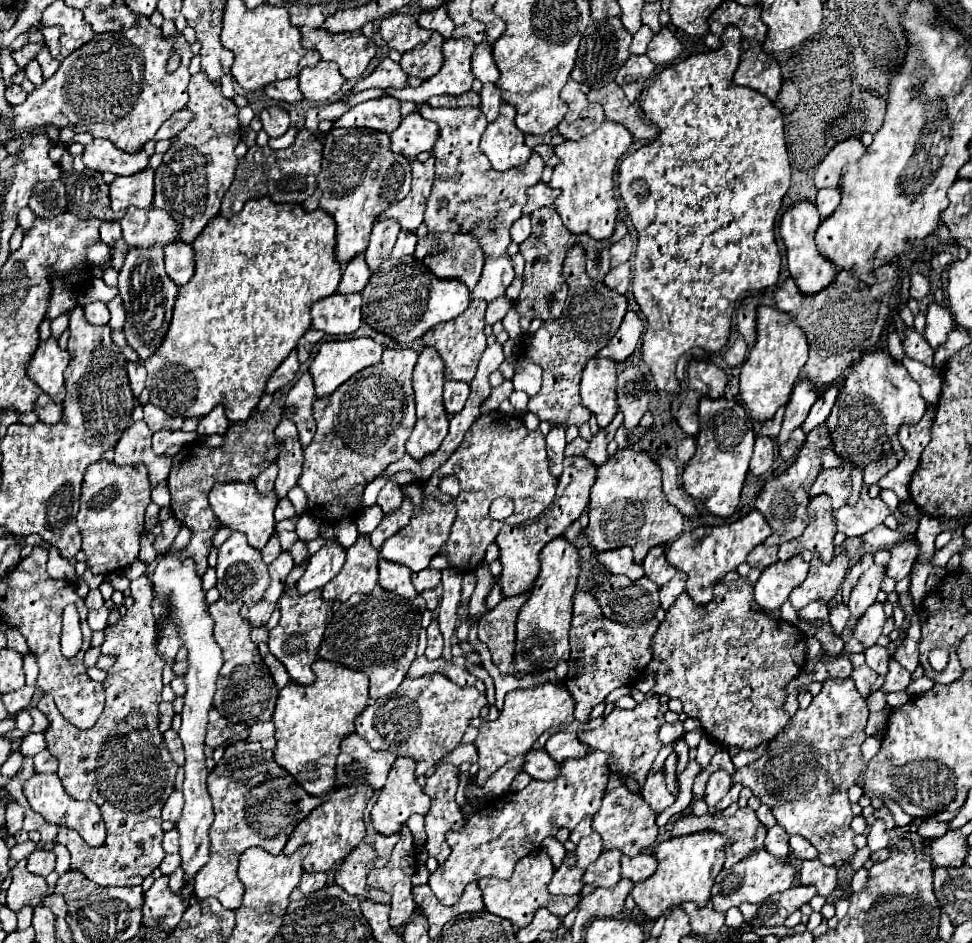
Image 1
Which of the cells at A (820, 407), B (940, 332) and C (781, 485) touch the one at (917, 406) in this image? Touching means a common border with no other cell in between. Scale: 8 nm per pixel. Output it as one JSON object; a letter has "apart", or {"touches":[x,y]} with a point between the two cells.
{"A":{"touches":[834,403]},"B":"apart","C":{"touches":[830,435]}}

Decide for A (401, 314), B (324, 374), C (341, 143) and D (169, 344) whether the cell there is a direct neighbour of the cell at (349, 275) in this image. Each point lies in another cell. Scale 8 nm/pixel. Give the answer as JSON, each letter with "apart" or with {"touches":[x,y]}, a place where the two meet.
{"A":{"touches":[366,283]},"B":"apart","C":{"touches":[353,258]},"D":{"touches":[340,279]}}

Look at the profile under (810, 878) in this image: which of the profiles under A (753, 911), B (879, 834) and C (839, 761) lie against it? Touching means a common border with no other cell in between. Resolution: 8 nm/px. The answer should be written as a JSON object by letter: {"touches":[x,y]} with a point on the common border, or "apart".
{"A":{"touches":[811,885]},"B":"apart","C":{"touches":[824,863]}}

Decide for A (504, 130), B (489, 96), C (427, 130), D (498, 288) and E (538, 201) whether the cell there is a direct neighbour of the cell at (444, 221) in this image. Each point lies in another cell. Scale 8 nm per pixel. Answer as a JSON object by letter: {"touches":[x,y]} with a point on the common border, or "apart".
{"A":{"touches":[489,161]},"B":{"touches":[483,114]},"C":{"touches":[433,123]},"D":{"touches":[496,255]},"E":{"touches":[527,195]}}

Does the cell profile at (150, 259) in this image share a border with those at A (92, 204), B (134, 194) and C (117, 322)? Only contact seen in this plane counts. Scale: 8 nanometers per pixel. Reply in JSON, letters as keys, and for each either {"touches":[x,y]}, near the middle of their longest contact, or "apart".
{"A":"apart","B":"apart","C":{"touches":[124,309]}}

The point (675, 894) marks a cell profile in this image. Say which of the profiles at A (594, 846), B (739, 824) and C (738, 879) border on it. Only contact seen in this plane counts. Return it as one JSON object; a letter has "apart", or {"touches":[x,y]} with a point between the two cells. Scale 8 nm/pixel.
{"A":"apart","B":{"touches":[710,830]},"C":{"touches":[713,884]}}

